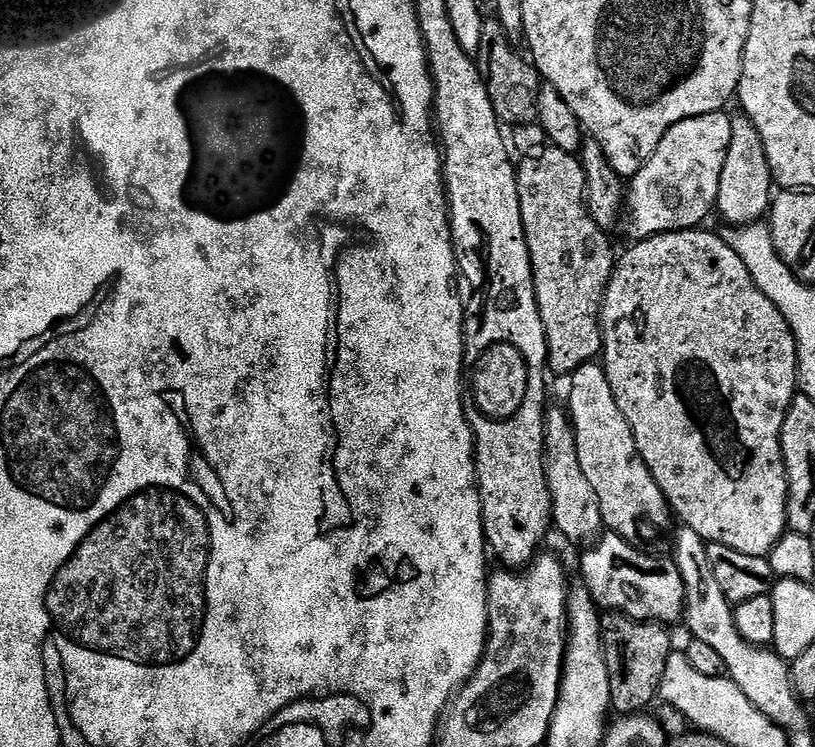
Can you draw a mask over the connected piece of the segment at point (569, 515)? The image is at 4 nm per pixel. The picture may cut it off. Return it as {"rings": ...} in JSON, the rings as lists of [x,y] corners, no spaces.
{"rings":[[[549,407],[544,414],[544,473],[552,499],[552,523],[555,531],[560,531],[570,543],[591,546],[605,531],[602,510],[594,486],[590,486],[578,463],[576,431],[572,429],[569,413],[560,408]]]}

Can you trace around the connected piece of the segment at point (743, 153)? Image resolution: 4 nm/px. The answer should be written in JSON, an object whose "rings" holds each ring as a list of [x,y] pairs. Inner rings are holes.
{"rings":[[[743,114],[732,116],[730,150],[726,150],[726,166],[722,166],[722,182],[718,182],[716,208],[718,216],[728,226],[743,226],[763,221],[770,212],[770,201],[774,196],[774,181],[762,136]]]}

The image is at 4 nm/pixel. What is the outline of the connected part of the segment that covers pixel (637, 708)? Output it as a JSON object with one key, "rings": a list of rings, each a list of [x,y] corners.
{"rings":[[[608,612],[600,617],[604,635],[606,670],[610,670],[611,711],[617,717],[635,716],[648,710],[660,695],[662,674],[674,650],[672,636],[667,627],[651,620],[635,620],[620,612]]]}

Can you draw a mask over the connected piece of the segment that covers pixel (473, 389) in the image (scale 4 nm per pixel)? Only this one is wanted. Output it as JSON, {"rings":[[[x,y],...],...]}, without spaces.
{"rings":[[[495,344],[475,353],[476,360],[466,368],[466,399],[464,415],[468,417],[468,425],[473,428],[476,420],[484,420],[484,424],[492,420],[508,420],[522,406],[526,398],[528,385],[528,363],[513,344]]]}

